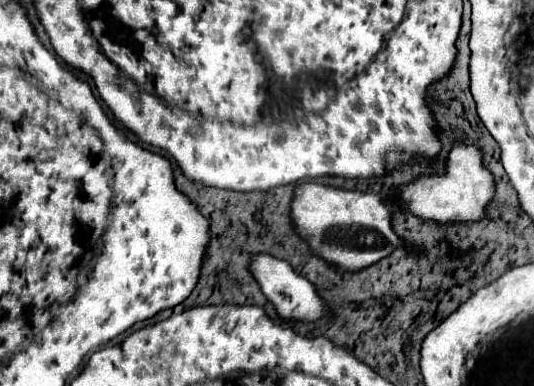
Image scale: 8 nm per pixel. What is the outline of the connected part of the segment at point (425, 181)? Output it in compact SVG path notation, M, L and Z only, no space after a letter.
M466 140L466 144L456 144L448 156L448 166L444 176L422 176L410 184L404 194L400 194L402 206L424 220L478 220L484 214L484 206L494 196L494 178L482 164L482 152Z

